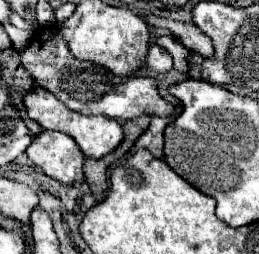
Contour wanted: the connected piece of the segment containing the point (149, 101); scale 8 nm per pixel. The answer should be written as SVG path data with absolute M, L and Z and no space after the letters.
M58 26L40 28L30 40L28 48L20 54L22 66L30 72L30 76L46 90L56 94L68 108L80 114L102 114L116 120L134 120L138 116L172 116L176 106L164 100L158 94L158 86L154 78L148 76L116 76L108 68L96 62L80 62L70 52L68 44Z

